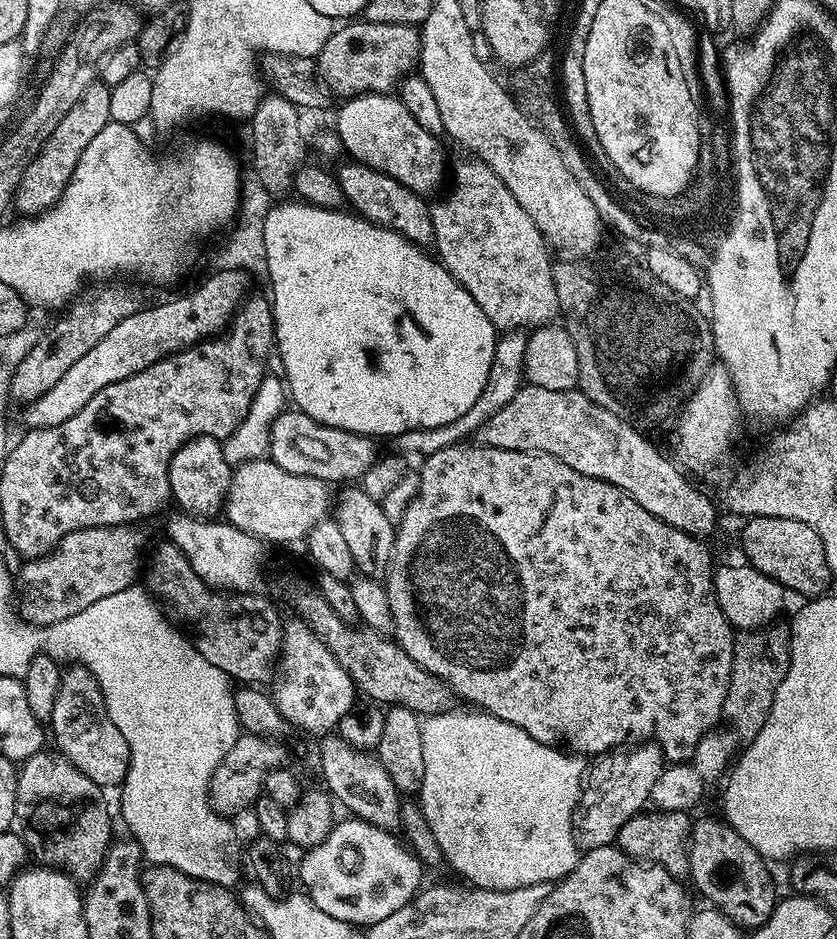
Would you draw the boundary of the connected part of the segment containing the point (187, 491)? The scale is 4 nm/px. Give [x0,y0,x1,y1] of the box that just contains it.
[170,436,233,518]

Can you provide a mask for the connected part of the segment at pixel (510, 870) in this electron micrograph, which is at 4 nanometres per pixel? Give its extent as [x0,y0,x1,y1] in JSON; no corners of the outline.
[418,710,586,892]

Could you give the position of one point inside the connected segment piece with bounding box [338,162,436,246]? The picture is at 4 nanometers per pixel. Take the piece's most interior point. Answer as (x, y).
(383, 201)

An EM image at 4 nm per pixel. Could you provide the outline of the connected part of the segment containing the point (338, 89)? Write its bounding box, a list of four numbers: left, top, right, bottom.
[314,22,420,98]

